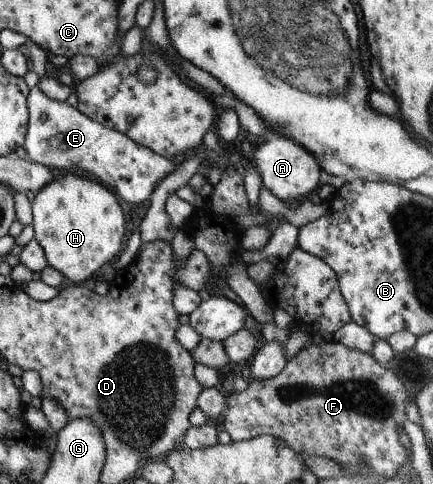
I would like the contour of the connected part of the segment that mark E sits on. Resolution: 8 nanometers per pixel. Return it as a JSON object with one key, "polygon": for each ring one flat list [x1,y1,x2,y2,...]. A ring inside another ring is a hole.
{"polygon":[[36,84,29,95,29,133,25,135,25,145,23,148,28,153,28,158,32,162,41,163,50,168,56,174,76,172,86,174,91,178,103,183,112,192,116,192,117,197,122,197,129,203,143,203,149,200,154,189,167,177,171,175,177,166,165,156,151,151,148,147,135,143,129,136,114,129,105,127,96,120,89,119,80,109,73,107,67,101,57,101,49,99,41,87]]}

